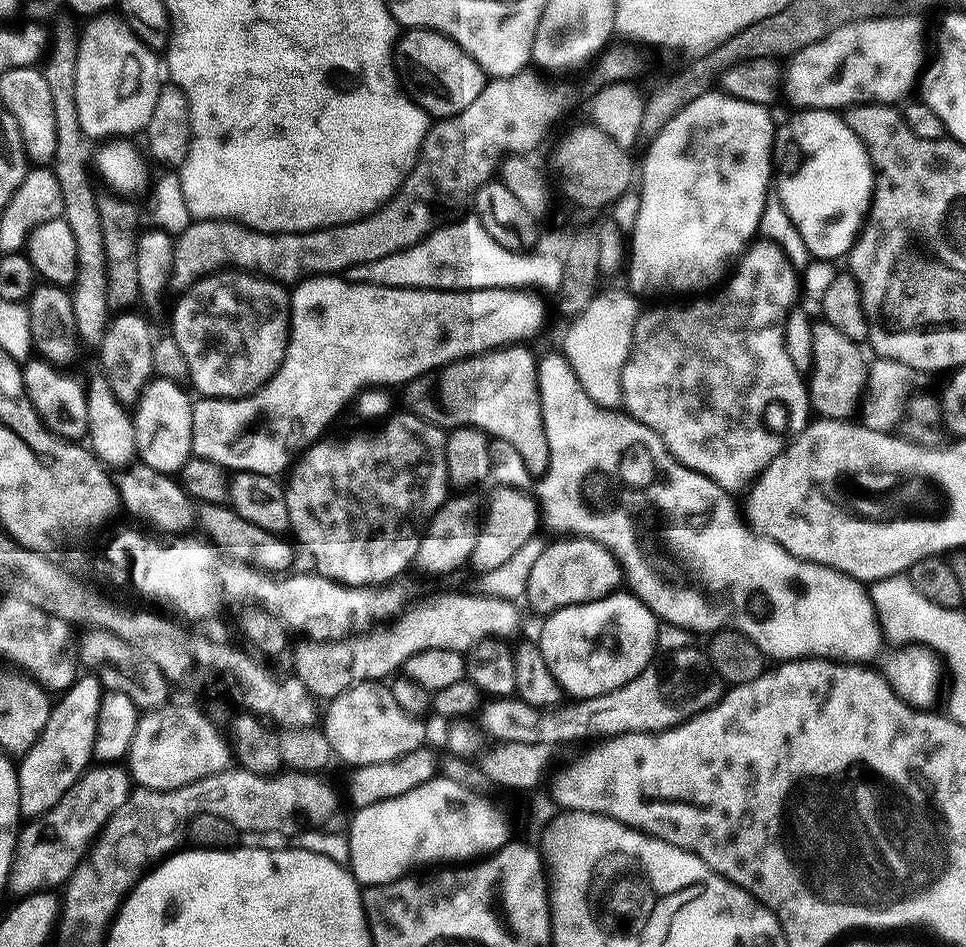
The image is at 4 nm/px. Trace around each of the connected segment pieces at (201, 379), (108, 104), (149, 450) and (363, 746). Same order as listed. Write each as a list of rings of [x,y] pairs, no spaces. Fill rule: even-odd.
[[[225,270],[203,277],[183,293],[172,314],[170,334],[186,358],[191,387],[213,400],[238,400],[263,388],[282,366],[290,331],[290,292],[285,285],[243,270]]]
[[[108,15],[91,17],[78,36],[75,97],[81,130],[89,135],[143,133],[162,87],[162,60],[127,20]]]
[[[153,379],[144,387],[144,393],[134,405],[136,425],[136,456],[147,468],[169,474],[179,473],[192,456],[193,397],[184,393],[181,385],[169,380]]]
[[[375,679],[351,684],[345,692],[327,701],[322,731],[329,742],[331,755],[345,760],[348,766],[397,760],[425,747],[424,723],[419,716],[406,714],[394,699],[391,687]]]

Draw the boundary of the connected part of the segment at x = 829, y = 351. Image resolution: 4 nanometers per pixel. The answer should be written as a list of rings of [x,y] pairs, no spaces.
[[[816,322],[812,325],[812,337],[814,338],[814,350],[812,351],[812,371],[810,373],[810,379],[807,381],[808,386],[808,398],[813,409],[816,408],[821,417],[825,420],[846,420],[849,419],[853,414],[852,411],[857,411],[858,405],[861,403],[862,397],[865,395],[866,389],[868,387],[868,373],[870,371],[869,361],[866,359],[864,361],[864,356],[860,353],[861,345],[859,343],[854,342],[850,338],[846,338],[842,334],[838,334],[838,330],[834,330],[834,326],[830,326],[829,324],[825,324],[823,322]]]

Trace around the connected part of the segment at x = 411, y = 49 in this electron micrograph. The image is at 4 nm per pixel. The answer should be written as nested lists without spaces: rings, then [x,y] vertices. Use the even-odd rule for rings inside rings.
[[[409,28],[397,39],[394,49],[397,61],[417,80],[428,88],[433,88],[446,103],[449,109],[459,110],[470,106],[478,94],[482,94],[486,83],[486,73],[482,66],[449,36],[429,28]]]

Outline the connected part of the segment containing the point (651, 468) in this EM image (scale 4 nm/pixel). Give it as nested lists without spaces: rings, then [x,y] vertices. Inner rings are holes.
[[[563,354],[556,356],[540,356],[537,368],[537,386],[540,388],[540,405],[542,406],[542,418],[546,438],[550,446],[550,462],[548,473],[539,477],[540,484],[534,491],[538,501],[539,511],[542,513],[542,524],[553,528],[556,534],[567,534],[572,538],[583,538],[598,542],[610,555],[616,559],[617,565],[622,569],[623,579],[630,589],[631,595],[637,596],[652,613],[665,624],[673,624],[675,628],[683,628],[689,633],[708,632],[715,634],[721,630],[740,632],[761,649],[765,656],[776,662],[789,660],[802,660],[805,658],[823,658],[837,662],[872,662],[872,659],[880,652],[885,637],[882,635],[882,627],[876,618],[876,607],[872,604],[869,589],[853,576],[847,576],[845,572],[839,572],[833,568],[827,568],[821,564],[815,564],[809,560],[799,560],[794,554],[790,554],[778,542],[760,535],[746,523],[745,517],[736,513],[736,504],[731,495],[719,488],[710,478],[690,470],[686,465],[680,464],[669,454],[668,448],[645,424],[640,424],[634,417],[620,410],[600,408],[582,390],[574,370],[568,365],[568,359]],[[588,496],[608,496],[608,512],[604,508],[596,509],[588,505]]]

